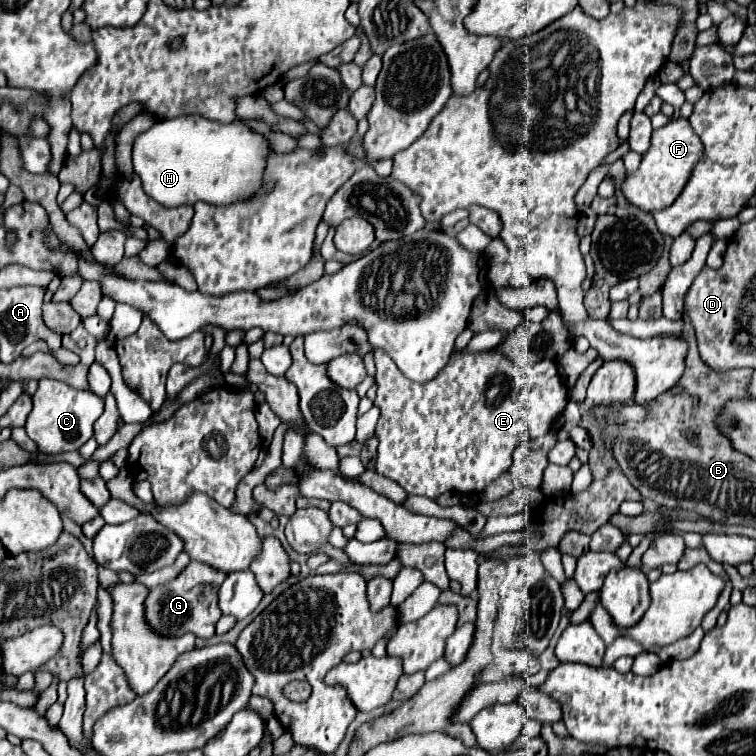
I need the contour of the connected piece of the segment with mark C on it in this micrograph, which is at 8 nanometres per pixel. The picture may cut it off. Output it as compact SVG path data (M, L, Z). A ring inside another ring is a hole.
M41 378L39 388L33 394L33 410L25 422L27 436L45 454L79 450L93 436L93 424L103 414L103 404L103 398L91 390L77 390L61 380Z

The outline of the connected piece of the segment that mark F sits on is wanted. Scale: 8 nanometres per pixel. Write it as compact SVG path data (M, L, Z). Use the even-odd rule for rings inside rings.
M683 116L671 118L665 126L657 128L653 132L651 148L643 156L641 166L637 168L637 172L627 174L627 180L621 186L623 194L631 204L639 206L645 212L651 212L657 208L667 208L681 194L681 190L689 182L693 168L703 158L705 158L705 146L701 142L701 138L693 132L689 120Z

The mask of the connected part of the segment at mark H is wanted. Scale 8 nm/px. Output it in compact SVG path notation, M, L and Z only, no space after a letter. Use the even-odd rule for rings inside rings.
M191 114L155 122L155 126L151 126L147 132L141 132L133 142L133 170L141 178L143 190L159 204L181 206L181 204L195 204L197 200L201 200L207 204L221 206L239 198L247 198L259 190L267 152L269 152L267 140L257 132L243 128L241 122L221 124Z

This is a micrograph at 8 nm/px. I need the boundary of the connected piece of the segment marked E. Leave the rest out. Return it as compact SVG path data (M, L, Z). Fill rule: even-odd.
M375 350L375 364L375 404L381 408L381 416L375 428L375 436L379 440L375 470L401 484L407 494L427 498L439 498L449 490L461 494L483 492L491 482L509 470L515 446L543 432L549 432L569 402L569 390L563 384L553 360L543 360L535 366L517 366L499 352L455 354L445 370L425 384L413 382L403 376L397 364L381 350Z

